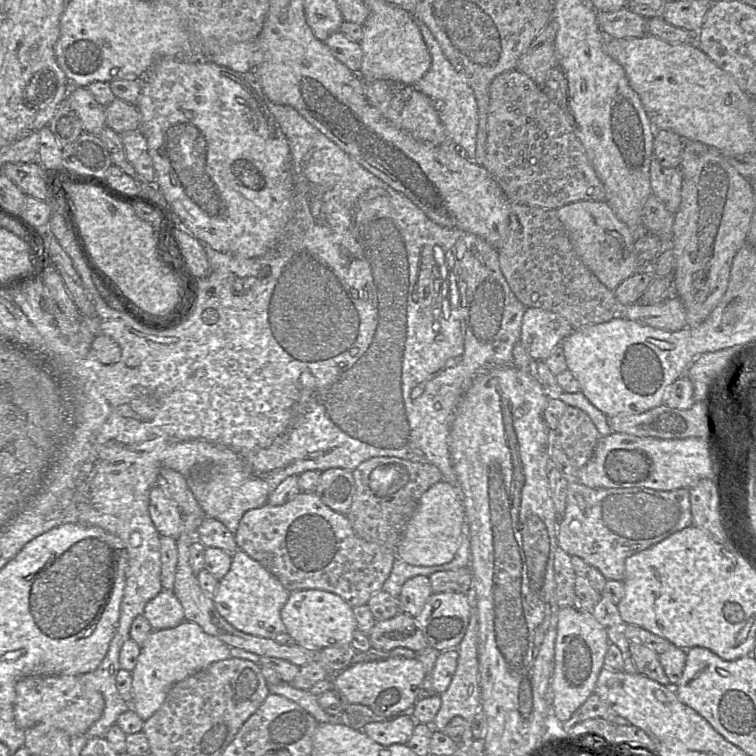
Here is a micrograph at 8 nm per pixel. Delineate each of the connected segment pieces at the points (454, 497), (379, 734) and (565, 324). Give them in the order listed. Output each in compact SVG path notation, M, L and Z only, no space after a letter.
M441 480L425 491L408 521L403 537L396 548L396 557L414 566L438 566L449 563L455 556L462 534L466 531L466 517L458 485Z
M403 715L393 720L370 722L363 727L363 732L381 745L406 744L417 724L414 715Z
M528 308L522 318L520 342L535 361L546 360L561 341L574 331L572 325L563 316L542 308Z

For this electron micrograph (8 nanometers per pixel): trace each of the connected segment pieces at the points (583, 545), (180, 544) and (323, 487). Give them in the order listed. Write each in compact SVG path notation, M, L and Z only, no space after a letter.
M570 479L565 514L558 522L557 542L568 555L579 556L590 567L597 568L607 580L624 581L626 558L690 525L692 525L692 514L689 489L660 491L644 487L590 488L576 479Z
M182 514L182 528L179 536L176 538L176 546L178 551L178 562L176 567L175 582L173 587L173 593L180 601L183 610L185 620L194 622L202 627L202 629L223 641L229 647L237 647L243 650L255 653L259 656L275 657L289 661L298 667L302 667L319 658L320 650L312 650L303 647L299 644L292 646L281 645L275 641L275 639L262 638L243 633L234 628L228 623L217 611L212 597L206 594L200 587L197 577L193 572L190 565L190 544L194 539L197 539L197 530L201 525L203 518Z
M331 468L322 472L315 493L330 509L346 515L355 495L352 471Z

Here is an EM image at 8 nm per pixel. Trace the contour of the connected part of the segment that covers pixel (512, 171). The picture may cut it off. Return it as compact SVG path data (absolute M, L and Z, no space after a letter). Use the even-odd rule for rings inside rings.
M503 72L491 82L487 131L486 157L481 166L489 172L511 202L555 210L577 201L605 202L604 186L576 137L563 107L551 100L523 72Z

